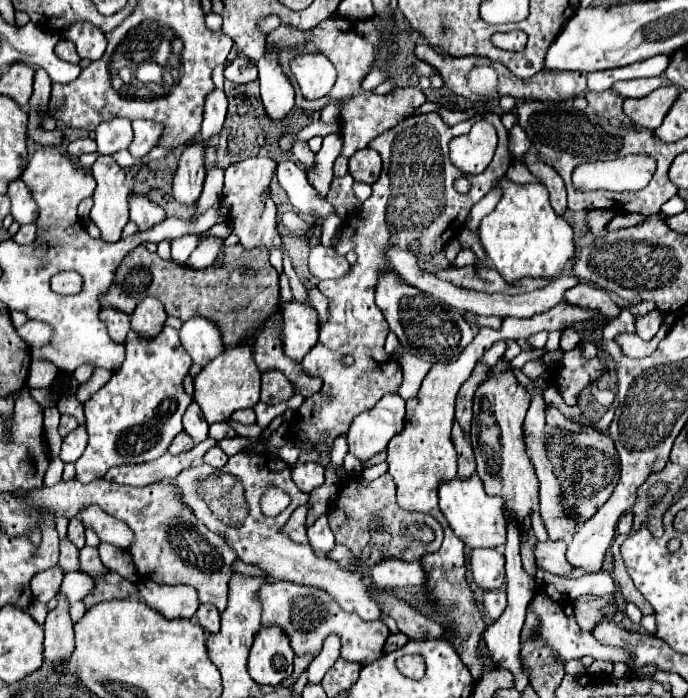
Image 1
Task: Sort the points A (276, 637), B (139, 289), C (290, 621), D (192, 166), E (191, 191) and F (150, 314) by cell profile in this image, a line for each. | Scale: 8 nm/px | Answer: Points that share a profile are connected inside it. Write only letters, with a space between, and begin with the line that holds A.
A
B
C
D E
F

